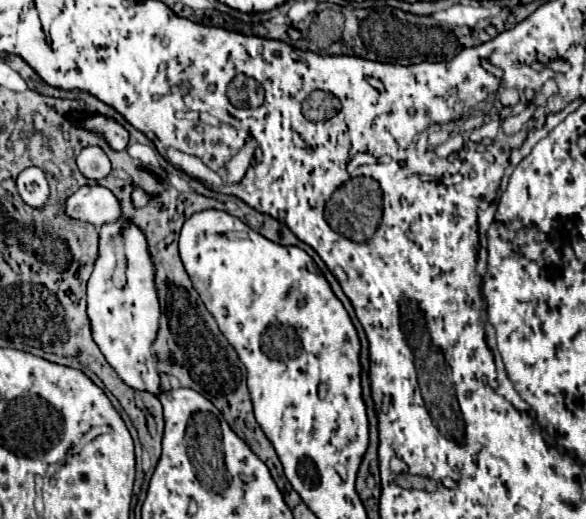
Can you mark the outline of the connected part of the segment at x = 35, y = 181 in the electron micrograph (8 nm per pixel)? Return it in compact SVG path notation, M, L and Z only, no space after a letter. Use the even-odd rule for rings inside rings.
M38 167L23 170L16 178L16 186L22 200L31 207L42 207L48 199L48 181Z

